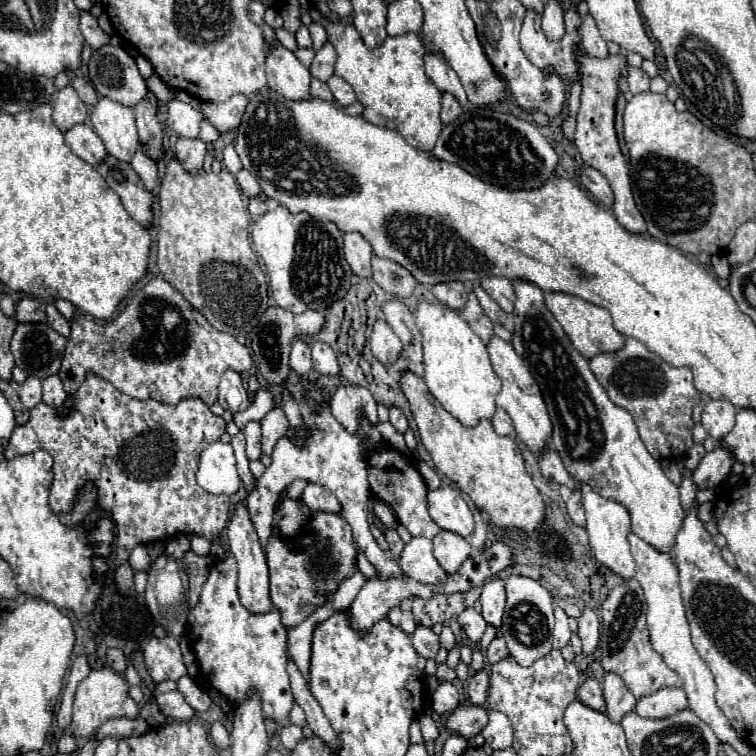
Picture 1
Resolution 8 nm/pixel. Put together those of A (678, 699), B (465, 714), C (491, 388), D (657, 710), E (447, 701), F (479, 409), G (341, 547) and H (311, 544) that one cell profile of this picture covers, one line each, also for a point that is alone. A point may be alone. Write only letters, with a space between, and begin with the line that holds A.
A D
B
C F
E
G H

